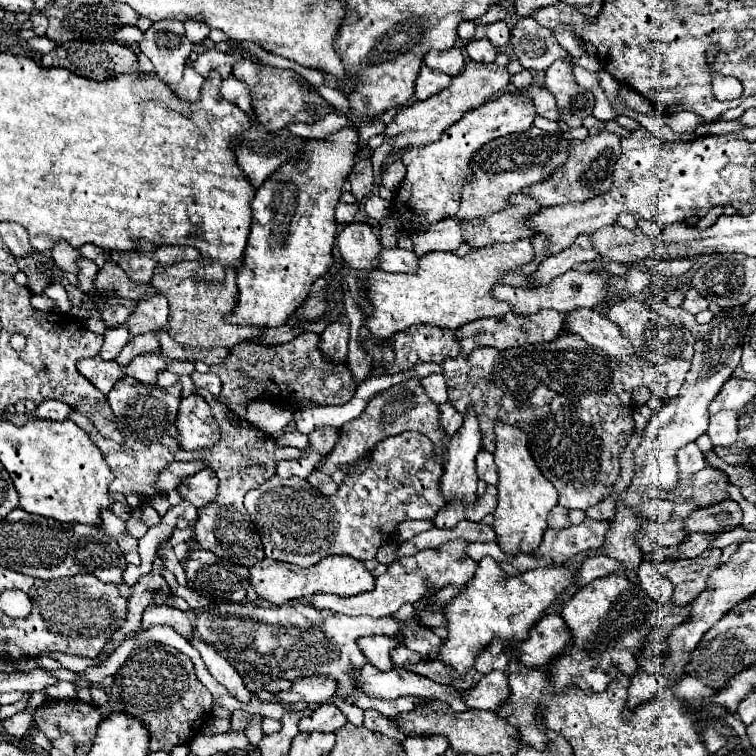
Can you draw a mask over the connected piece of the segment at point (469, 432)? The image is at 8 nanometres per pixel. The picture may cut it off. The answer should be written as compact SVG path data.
M468 406L464 424L450 438L448 462L440 478L440 490L446 502L458 498L460 502L476 502L476 454L482 448L482 432L478 426L478 416L474 408Z

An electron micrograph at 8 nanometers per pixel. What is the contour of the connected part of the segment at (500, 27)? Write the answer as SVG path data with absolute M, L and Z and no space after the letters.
M494 22L494 24L486 24L486 26L478 26L478 36L488 38L496 48L504 46L510 38L510 30L506 22Z

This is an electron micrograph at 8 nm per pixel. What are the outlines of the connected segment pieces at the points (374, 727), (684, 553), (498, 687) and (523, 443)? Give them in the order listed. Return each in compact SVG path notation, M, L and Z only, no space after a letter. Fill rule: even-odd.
M374 710L364 712L364 726L370 728L372 732L380 732L380 734L392 738L392 740L398 740L400 744L406 740L406 736L394 726L394 722L390 718L386 718L386 716L382 716L382 714L374 712Z
M692 534L684 544L678 544L676 558L696 558L700 556L712 542L712 534Z
M490 672L484 674L478 684L474 684L470 690L462 690L462 700L468 708L480 708L480 710L496 710L502 700L508 698L508 680L504 672Z
M498 422L496 430L496 450L494 460L498 466L498 508L494 512L494 530L498 536L498 544L508 554L526 552L530 554L538 548L542 534L546 530L546 516L558 504L556 488L538 472L534 458L528 450L528 436L510 424Z

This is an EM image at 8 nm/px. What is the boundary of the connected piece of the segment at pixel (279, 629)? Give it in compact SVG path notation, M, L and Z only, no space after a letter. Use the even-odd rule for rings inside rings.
M210 604L202 612L194 612L196 636L210 644L222 658L226 658L242 676L268 674L270 678L296 680L312 674L330 674L338 680L338 689L330 701L342 710L350 724L362 726L362 710L343 700L354 691L352 668L362 666L362 656L356 640L370 634L394 636L400 632L400 622L392 618L370 618L370 616L344 616L330 610L316 610L310 604L288 604L274 608L260 608L252 604Z

